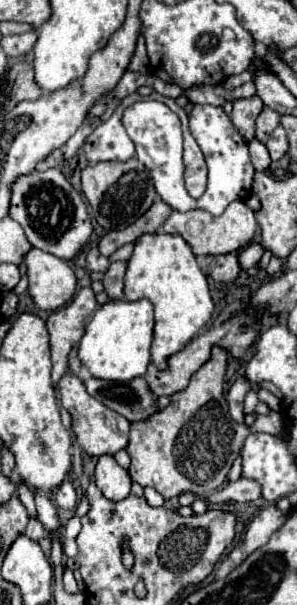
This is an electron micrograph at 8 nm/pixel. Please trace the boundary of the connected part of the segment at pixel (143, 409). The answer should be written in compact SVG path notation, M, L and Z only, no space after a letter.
M142 377L126 383L88 379L86 389L92 397L124 415L130 423L146 421L148 417L152 417L152 413L160 411L158 397L148 389L148 383Z

